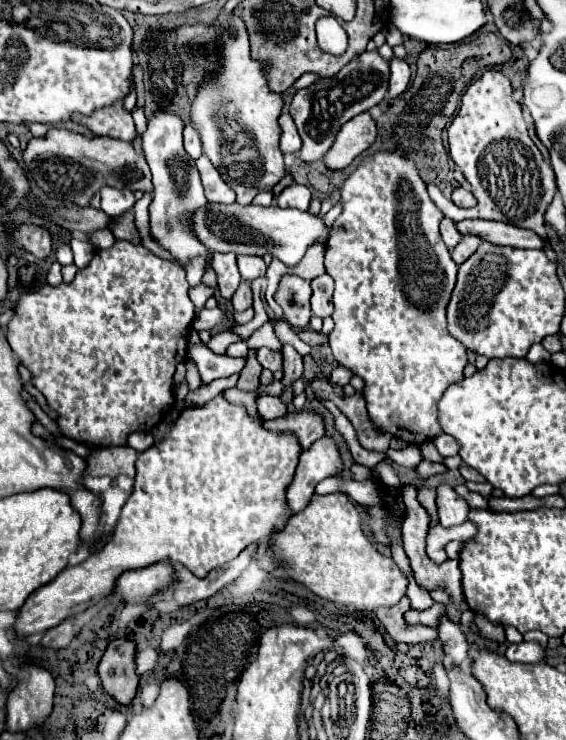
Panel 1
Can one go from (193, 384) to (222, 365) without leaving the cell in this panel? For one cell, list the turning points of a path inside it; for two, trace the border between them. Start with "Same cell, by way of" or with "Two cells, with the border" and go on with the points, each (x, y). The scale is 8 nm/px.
Two cells, with the border (187, 359), (194, 361), (195, 367), (197, 367), (198, 372), (200, 373), (200, 378), (202, 379), (203, 384)

